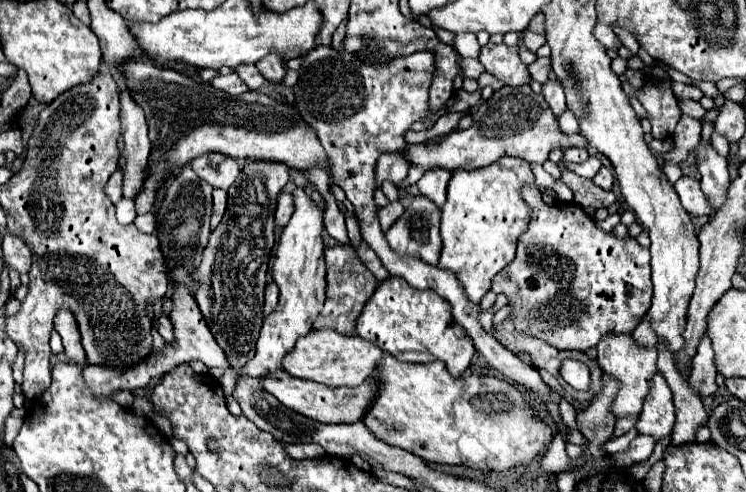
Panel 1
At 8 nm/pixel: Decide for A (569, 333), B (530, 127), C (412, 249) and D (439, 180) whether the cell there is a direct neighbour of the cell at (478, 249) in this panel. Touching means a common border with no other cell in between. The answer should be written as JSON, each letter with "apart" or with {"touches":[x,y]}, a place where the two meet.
{"A":{"touches":[521,234]},"B":{"touches":[494,162]},"C":{"touches":[440,236]},"D":{"touches":[446,191]}}

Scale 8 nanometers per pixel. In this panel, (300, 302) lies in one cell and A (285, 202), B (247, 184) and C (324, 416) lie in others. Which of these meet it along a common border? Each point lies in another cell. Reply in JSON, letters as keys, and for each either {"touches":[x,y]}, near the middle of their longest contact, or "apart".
{"A":{"touches":[293,211]},"B":{"touches":[255,344]},"C":{"touches":[268,371]}}

